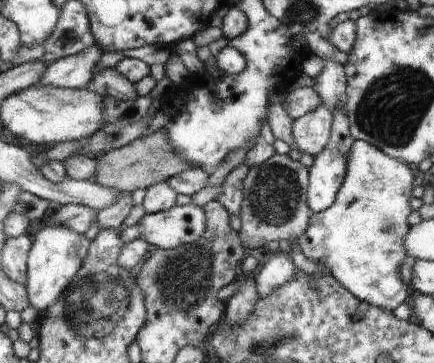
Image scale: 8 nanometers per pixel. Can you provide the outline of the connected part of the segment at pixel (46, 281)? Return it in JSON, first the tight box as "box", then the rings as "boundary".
{"box":[27,224,90,314],"boundary":[[[43,224],[32,237],[32,249],[27,260],[27,294],[29,304],[41,314],[52,306],[60,294],[65,294],[70,280],[76,276],[86,259],[90,241],[85,235],[76,234],[74,230],[68,230],[66,226],[56,224]]]}

